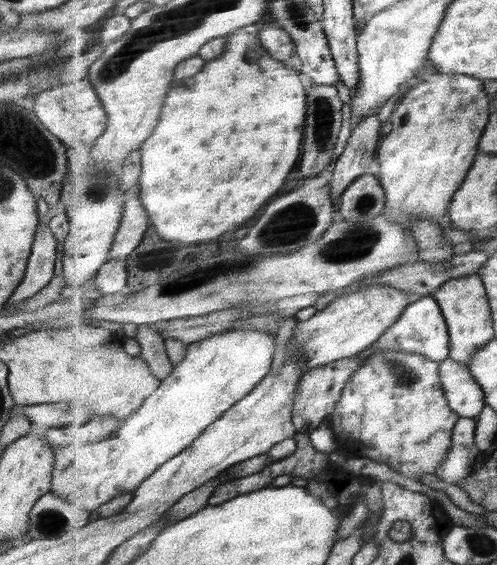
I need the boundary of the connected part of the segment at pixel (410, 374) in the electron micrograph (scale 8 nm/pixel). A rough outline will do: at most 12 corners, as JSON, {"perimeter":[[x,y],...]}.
{"perimeter":[[370,351],[333,416],[340,447],[436,475],[462,419],[440,362]]}

